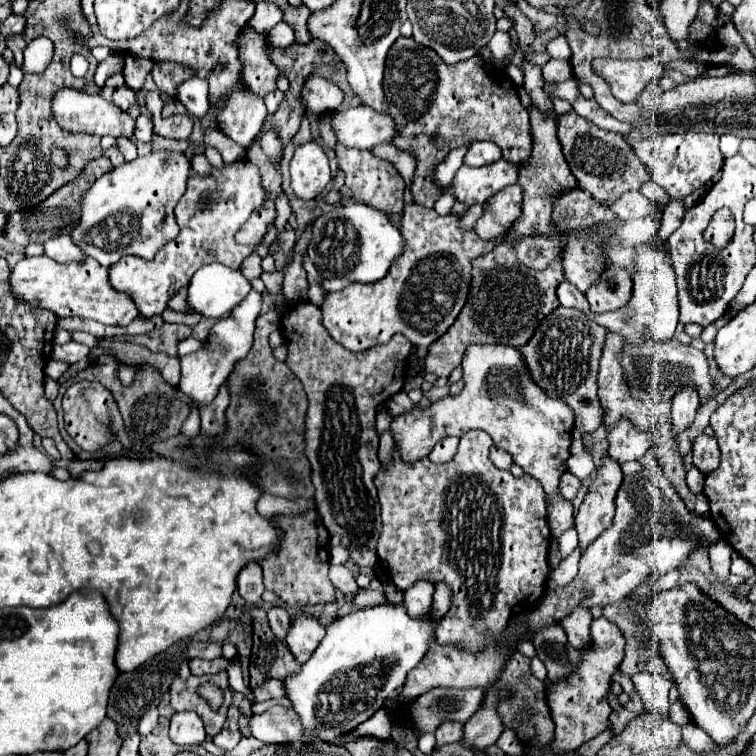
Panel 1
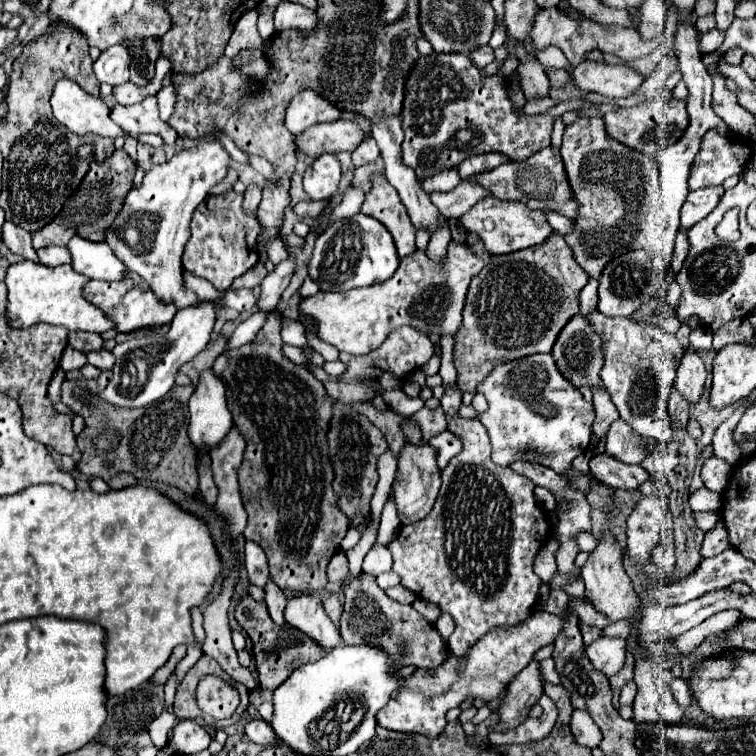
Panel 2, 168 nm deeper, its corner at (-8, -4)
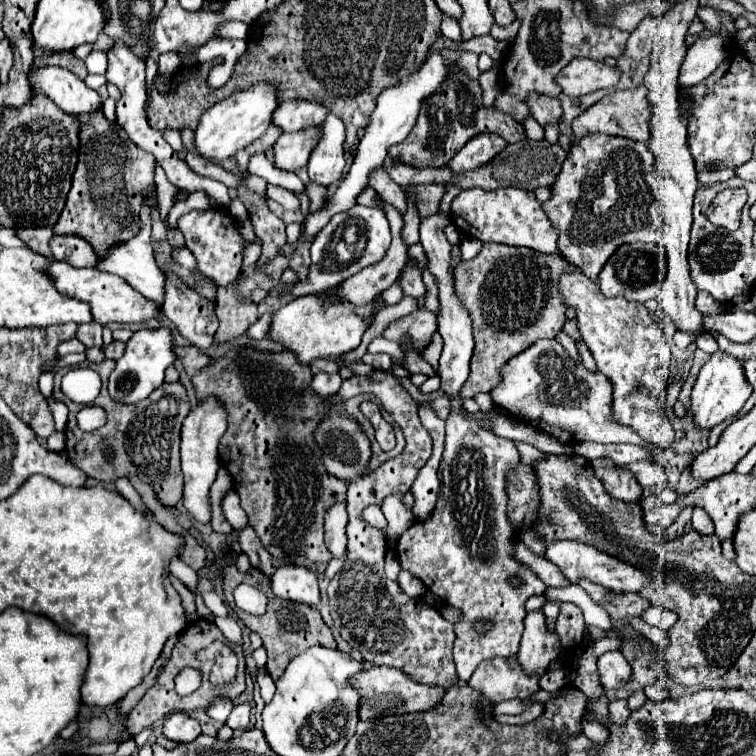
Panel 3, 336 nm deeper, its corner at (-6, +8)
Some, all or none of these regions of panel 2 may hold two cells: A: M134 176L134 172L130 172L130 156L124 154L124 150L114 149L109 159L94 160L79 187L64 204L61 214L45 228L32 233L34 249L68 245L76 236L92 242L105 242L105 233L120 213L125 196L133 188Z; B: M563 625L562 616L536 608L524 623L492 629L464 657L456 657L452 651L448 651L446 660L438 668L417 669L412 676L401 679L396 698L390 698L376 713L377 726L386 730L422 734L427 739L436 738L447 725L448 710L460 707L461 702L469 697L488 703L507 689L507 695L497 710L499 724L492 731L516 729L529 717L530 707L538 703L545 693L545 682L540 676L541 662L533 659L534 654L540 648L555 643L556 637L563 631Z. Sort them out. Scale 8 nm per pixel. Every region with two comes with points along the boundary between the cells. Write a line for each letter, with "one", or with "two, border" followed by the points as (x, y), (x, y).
A: one
B: two, border (533, 659), (510, 681), (506, 686), (507, 688)

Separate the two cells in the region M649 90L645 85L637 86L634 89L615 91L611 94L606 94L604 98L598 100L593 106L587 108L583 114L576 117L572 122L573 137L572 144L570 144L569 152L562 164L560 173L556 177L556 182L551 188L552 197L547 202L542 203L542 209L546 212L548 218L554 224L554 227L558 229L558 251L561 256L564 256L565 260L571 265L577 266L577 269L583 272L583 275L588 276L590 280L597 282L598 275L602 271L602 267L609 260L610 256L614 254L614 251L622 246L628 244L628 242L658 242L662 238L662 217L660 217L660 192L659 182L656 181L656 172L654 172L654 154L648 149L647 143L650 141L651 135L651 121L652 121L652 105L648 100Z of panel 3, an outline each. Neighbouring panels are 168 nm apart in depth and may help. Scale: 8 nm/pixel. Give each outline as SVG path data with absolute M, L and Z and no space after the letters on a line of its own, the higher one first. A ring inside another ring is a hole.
M640 85L634 89L606 94L604 98L598 100L573 120L571 126L574 131L573 137L577 139L590 132L600 132L610 136L623 136L629 140L647 144L650 141L652 121L652 105L648 100L648 93L648 88L645 85Z
M590 132L582 137L572 137L572 144L570 144L569 152L562 164L560 173L556 177L556 182L551 188L552 197L547 202L542 203L542 209L546 212L548 218L554 224L554 227L558 229L558 251L561 256L564 256L565 260L571 265L577 266L577 269L583 272L583 275L588 276L590 280L597 282L598 275L602 271L602 267L609 260L610 256L614 254L614 251L622 246L628 244L628 242L658 242L662 238L662 217L660 217L660 192L659 182L656 181L656 172L654 172L654 154L648 149L647 144L638 142L635 140L629 140L623 136L610 136L608 134L602 134L600 132Z

